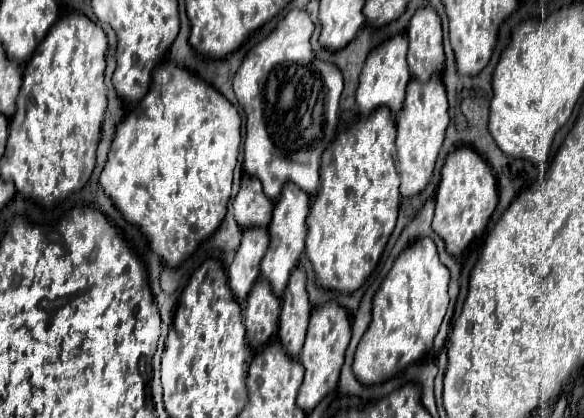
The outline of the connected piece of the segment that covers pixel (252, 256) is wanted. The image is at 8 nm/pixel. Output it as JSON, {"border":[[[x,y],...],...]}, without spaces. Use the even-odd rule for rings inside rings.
{"border":[[[251,227],[243,231],[241,247],[229,267],[229,287],[235,295],[235,299],[245,299],[251,291],[253,283],[259,277],[259,263],[263,259],[263,253],[267,251],[269,237],[267,229]]]}

